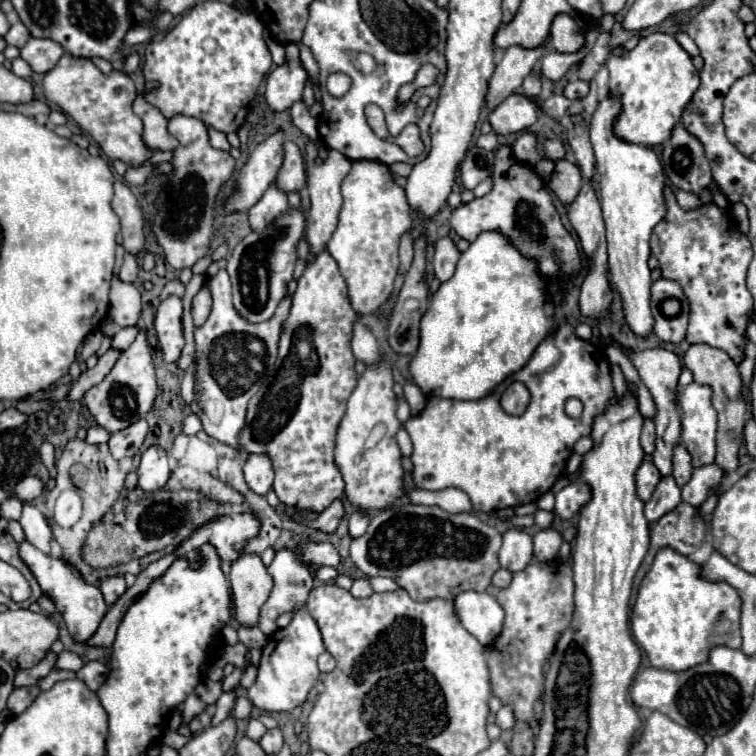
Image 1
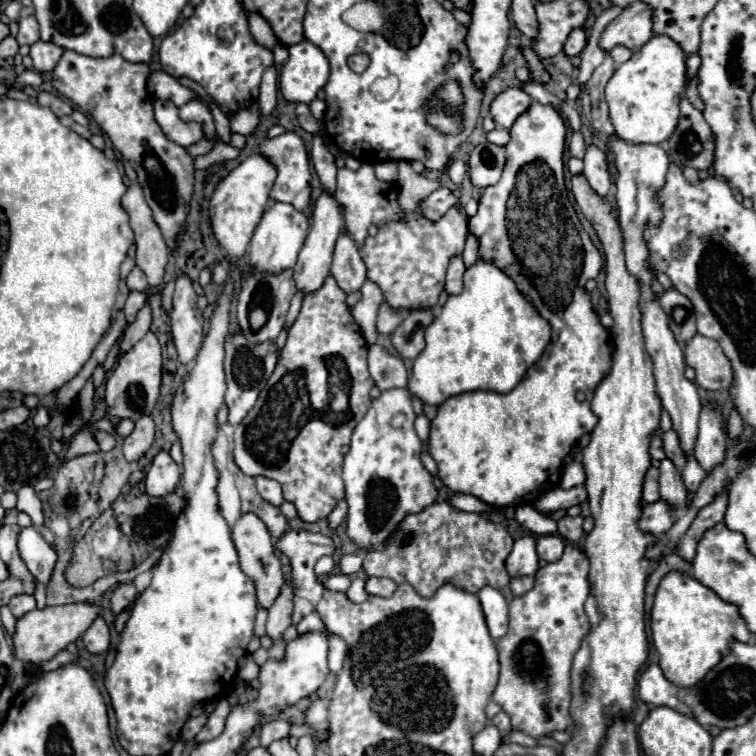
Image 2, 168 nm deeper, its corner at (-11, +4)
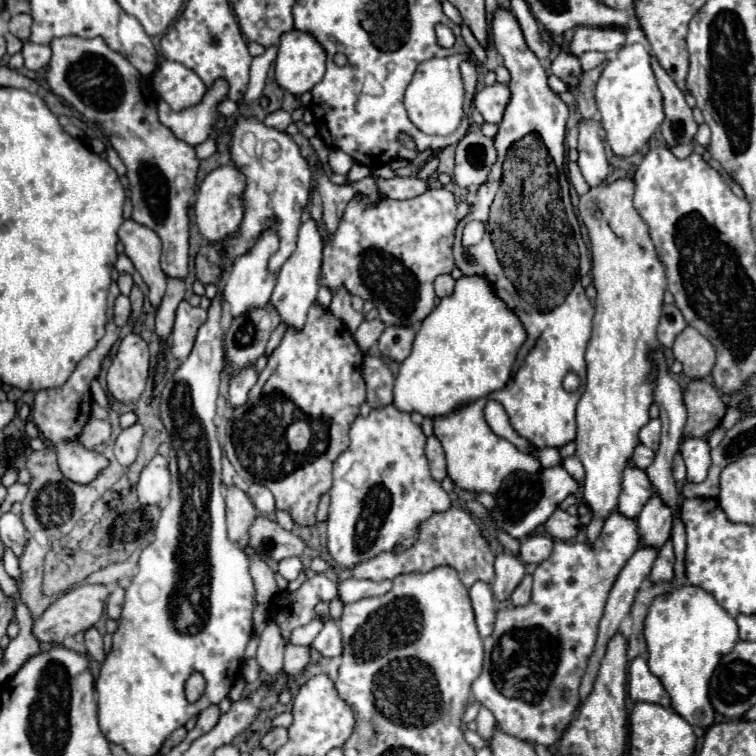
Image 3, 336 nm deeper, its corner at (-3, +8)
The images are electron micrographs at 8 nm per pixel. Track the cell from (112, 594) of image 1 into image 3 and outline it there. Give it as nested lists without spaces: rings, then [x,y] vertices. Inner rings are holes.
[[[114,588],[110,598],[108,598],[108,604],[106,604],[106,614],[112,618],[112,620],[118,620],[120,618],[120,612],[122,612],[122,606],[124,606],[124,588]]]

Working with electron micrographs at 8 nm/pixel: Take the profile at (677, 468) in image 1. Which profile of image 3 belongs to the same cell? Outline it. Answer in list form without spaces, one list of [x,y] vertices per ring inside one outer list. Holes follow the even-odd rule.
[[[652,418],[644,428],[640,428],[638,438],[640,438],[640,444],[656,450],[660,444],[660,420]]]

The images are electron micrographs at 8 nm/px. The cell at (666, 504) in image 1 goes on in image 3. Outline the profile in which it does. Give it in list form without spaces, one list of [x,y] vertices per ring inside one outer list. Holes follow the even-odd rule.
[[[614,512],[606,518],[604,528],[594,544],[556,542],[550,558],[546,558],[532,574],[534,588],[530,604],[522,608],[502,608],[498,612],[492,636],[484,638],[484,670],[472,682],[472,694],[494,714],[500,730],[542,746],[552,746],[562,738],[578,710],[578,686],[596,644],[598,622],[604,614],[608,592],[620,568],[626,564],[626,558],[638,550],[638,542],[640,536],[636,530],[636,520]]]

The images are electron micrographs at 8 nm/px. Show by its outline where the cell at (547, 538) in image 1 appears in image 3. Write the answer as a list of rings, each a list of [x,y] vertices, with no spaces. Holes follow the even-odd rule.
[[[534,534],[522,542],[520,556],[526,564],[540,564],[552,554],[552,546],[554,546],[554,540],[550,536]]]

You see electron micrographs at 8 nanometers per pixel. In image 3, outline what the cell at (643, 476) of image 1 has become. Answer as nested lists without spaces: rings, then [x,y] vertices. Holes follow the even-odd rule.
[[[626,466],[622,476],[622,492],[618,496],[618,512],[626,518],[636,518],[652,496],[652,486],[644,470]]]

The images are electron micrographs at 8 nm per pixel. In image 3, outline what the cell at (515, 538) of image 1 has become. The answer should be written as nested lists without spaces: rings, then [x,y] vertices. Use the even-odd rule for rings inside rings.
[[[502,552],[500,556],[496,556],[494,572],[496,572],[496,576],[492,580],[492,592],[498,602],[504,602],[510,598],[516,584],[520,584],[520,580],[524,578],[526,568],[518,556]]]

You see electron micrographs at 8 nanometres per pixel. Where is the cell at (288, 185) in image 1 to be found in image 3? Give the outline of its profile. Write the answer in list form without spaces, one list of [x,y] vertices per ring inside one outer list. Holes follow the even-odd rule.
[[[240,116],[232,128],[232,144],[230,144],[230,158],[234,166],[244,174],[246,178],[246,190],[242,194],[244,203],[244,218],[240,224],[240,232],[228,240],[228,260],[220,256],[220,248],[212,248],[212,244],[206,244],[198,250],[196,254],[196,280],[214,286],[222,286],[222,274],[228,272],[234,264],[236,256],[246,254],[256,238],[260,236],[262,230],[272,228],[280,236],[280,248],[270,256],[268,260],[268,270],[278,274],[280,266],[288,260],[288,256],[296,250],[296,238],[298,238],[298,228],[300,228],[300,216],[304,206],[308,204],[308,196],[312,190],[312,176],[308,170],[306,160],[300,154],[300,148],[296,142],[286,134],[276,128],[264,126],[256,118],[244,118]],[[268,140],[278,142],[280,146],[280,156],[270,162],[264,158],[262,150]]]

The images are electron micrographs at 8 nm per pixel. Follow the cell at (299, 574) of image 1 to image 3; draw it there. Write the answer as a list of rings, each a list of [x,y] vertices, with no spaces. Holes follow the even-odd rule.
[[[268,622],[264,632],[258,636],[260,646],[258,646],[258,664],[268,676],[276,676],[284,668],[284,640],[280,636],[280,630],[274,622]]]

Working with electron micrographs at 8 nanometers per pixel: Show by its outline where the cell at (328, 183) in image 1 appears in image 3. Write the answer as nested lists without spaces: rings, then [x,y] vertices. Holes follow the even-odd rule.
[[[314,220],[304,222],[300,226],[298,246],[296,246],[294,254],[284,262],[284,266],[278,274],[278,280],[276,280],[276,288],[274,288],[272,298],[270,298],[270,304],[278,310],[280,320],[288,328],[294,328],[294,330],[304,328],[306,312],[316,300],[316,294],[318,294],[318,288],[320,288],[318,276],[320,276],[320,264],[322,264],[322,248],[324,248],[324,242],[322,242],[322,234],[318,232],[316,222]]]

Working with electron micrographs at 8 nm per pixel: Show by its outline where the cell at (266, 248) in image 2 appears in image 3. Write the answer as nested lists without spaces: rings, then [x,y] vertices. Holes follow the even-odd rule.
[[[266,230],[260,234],[256,244],[250,248],[250,252],[244,256],[238,256],[232,270],[226,272],[224,288],[222,288],[222,302],[232,318],[244,316],[244,312],[248,312],[248,308],[264,308],[264,304],[270,302],[270,294],[276,284],[276,274],[272,274],[266,268],[266,264],[268,264],[268,258],[276,250],[278,250],[278,236],[276,236],[276,232]]]

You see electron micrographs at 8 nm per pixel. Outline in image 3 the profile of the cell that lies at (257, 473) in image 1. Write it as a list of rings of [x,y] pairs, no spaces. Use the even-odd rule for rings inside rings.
[[[252,484],[248,488],[248,496],[252,498],[252,502],[260,514],[272,514],[274,512],[274,496],[262,484]]]

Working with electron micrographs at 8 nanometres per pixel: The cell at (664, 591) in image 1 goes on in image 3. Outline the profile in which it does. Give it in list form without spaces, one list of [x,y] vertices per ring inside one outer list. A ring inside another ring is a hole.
[[[684,586],[668,596],[658,596],[652,602],[644,636],[650,672],[660,678],[670,694],[670,708],[688,724],[710,728],[714,724],[714,708],[708,700],[708,680],[712,678],[720,656],[732,652],[738,640],[736,620],[716,604],[712,594],[702,588]]]

